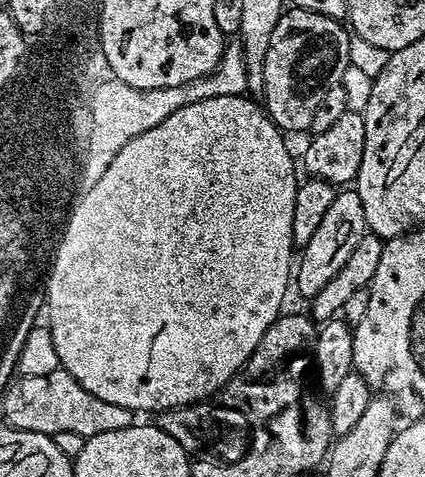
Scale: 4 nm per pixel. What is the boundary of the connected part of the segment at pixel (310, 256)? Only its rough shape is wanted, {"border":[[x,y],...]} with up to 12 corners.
{"border":[[341,189],[294,266],[311,300],[367,230],[362,200]]}

